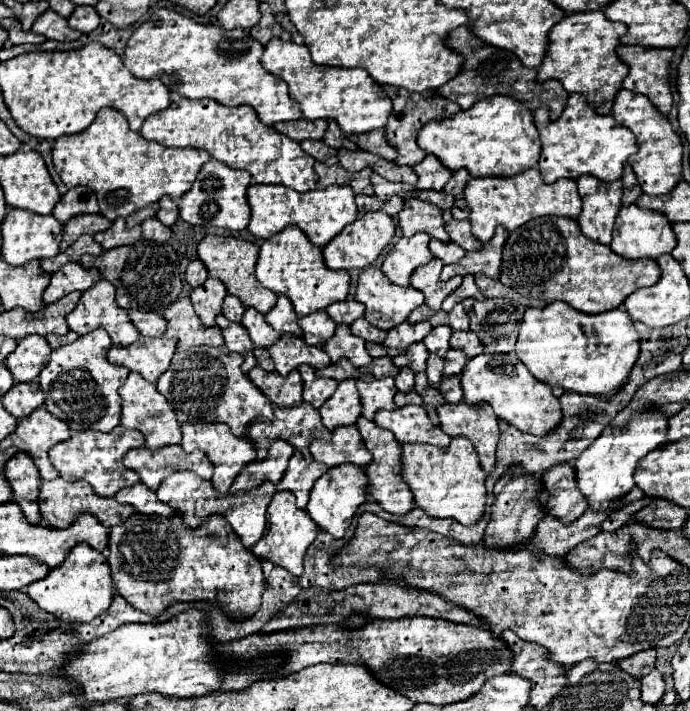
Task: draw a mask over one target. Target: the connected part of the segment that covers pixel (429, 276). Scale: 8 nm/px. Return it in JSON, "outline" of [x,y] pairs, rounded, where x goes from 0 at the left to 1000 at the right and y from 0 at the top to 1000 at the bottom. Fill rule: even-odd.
{"outline":[[[628,364],[619,373],[604,376],[604,381],[599,381],[599,392],[596,392],[596,404],[607,406],[616,415],[616,429],[622,429],[628,437],[639,435],[639,426],[648,415],[654,415],[671,395],[671,390],[657,390],[651,395],[639,395],[636,384],[642,378],[639,364]]]}

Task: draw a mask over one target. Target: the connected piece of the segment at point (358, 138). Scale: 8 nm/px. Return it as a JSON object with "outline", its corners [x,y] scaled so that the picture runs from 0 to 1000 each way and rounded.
{"outline":[[[543,181],[543,184],[535,184],[535,187],[514,190],[514,201],[520,204],[520,210],[543,215],[543,218],[561,224],[561,226],[572,226],[572,221],[575,221],[575,212],[570,212],[570,207],[558,198],[555,181]]]}

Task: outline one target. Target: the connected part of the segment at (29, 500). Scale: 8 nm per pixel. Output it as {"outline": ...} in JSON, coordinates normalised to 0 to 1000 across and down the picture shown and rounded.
{"outline":[[[28,634],[19,646],[7,654],[7,671],[16,679],[19,688],[19,705],[30,713],[33,724],[42,730],[42,736],[57,738],[59,722],[54,713],[54,693],[59,682],[59,668],[48,651],[48,646]]]}

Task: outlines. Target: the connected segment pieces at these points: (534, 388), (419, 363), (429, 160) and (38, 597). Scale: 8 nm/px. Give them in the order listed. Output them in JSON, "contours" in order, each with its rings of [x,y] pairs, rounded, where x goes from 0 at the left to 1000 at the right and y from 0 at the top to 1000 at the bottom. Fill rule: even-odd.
{"contours":[[[[697,496],[688,505],[680,505],[668,527],[668,541],[674,567],[712,570],[726,592],[749,601],[758,609],[790,615],[813,595],[813,570],[810,561],[799,553],[799,544],[790,539],[778,539],[778,533],[772,533],[772,527],[761,522],[761,513],[746,502],[738,505],[726,496]]],[[[601,482],[601,485],[593,488],[590,496],[578,505],[575,516],[593,516],[593,519],[599,519],[601,525],[610,525],[610,522],[616,522],[616,516],[619,516],[619,502],[622,502],[619,488],[616,488],[613,482]]],[[[619,218],[610,229],[599,232],[599,241],[607,249],[604,266],[628,266],[628,269],[639,269],[645,263],[645,257],[654,252],[654,243],[648,235],[639,232],[639,226],[630,218]]],[[[114,764],[97,781],[91,795],[71,803],[71,809],[54,820],[39,826],[39,837],[68,862],[80,865],[88,873],[100,876],[129,876],[143,868],[167,840],[158,792],[152,792],[152,781],[135,775],[126,764]]]]}

